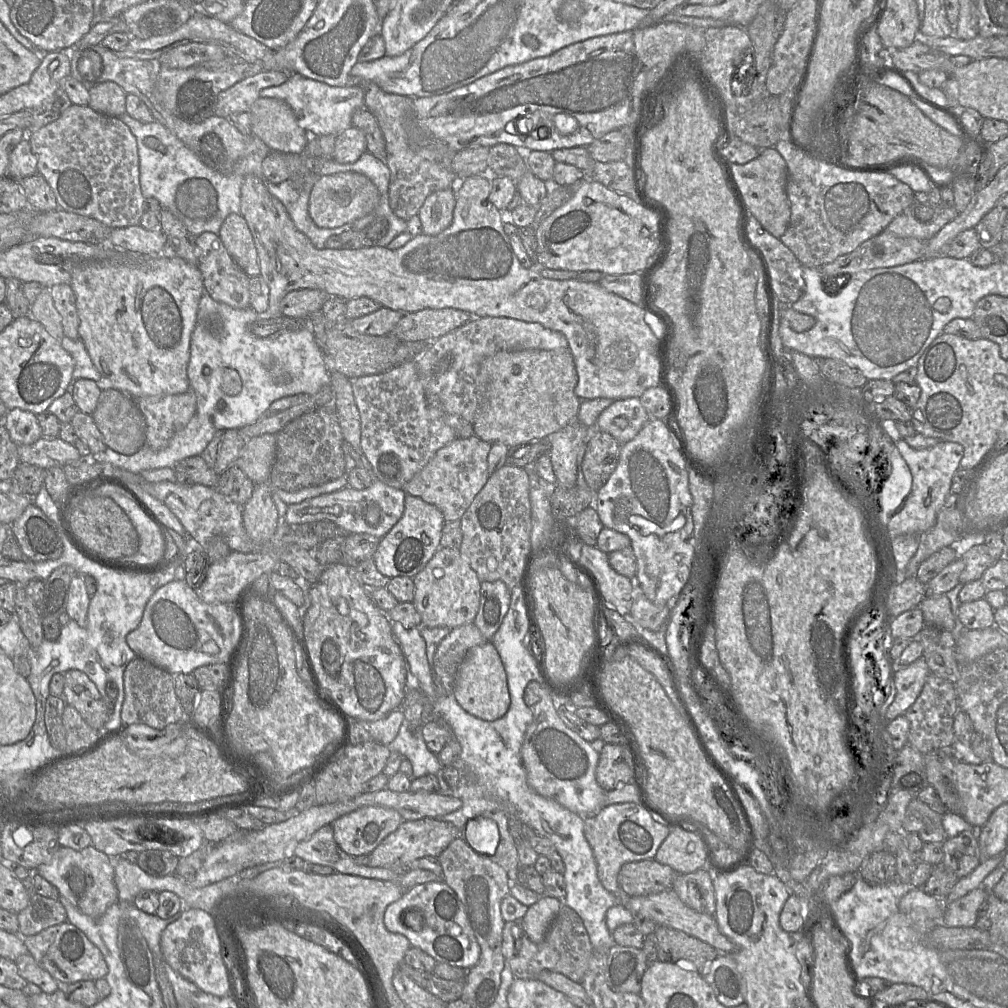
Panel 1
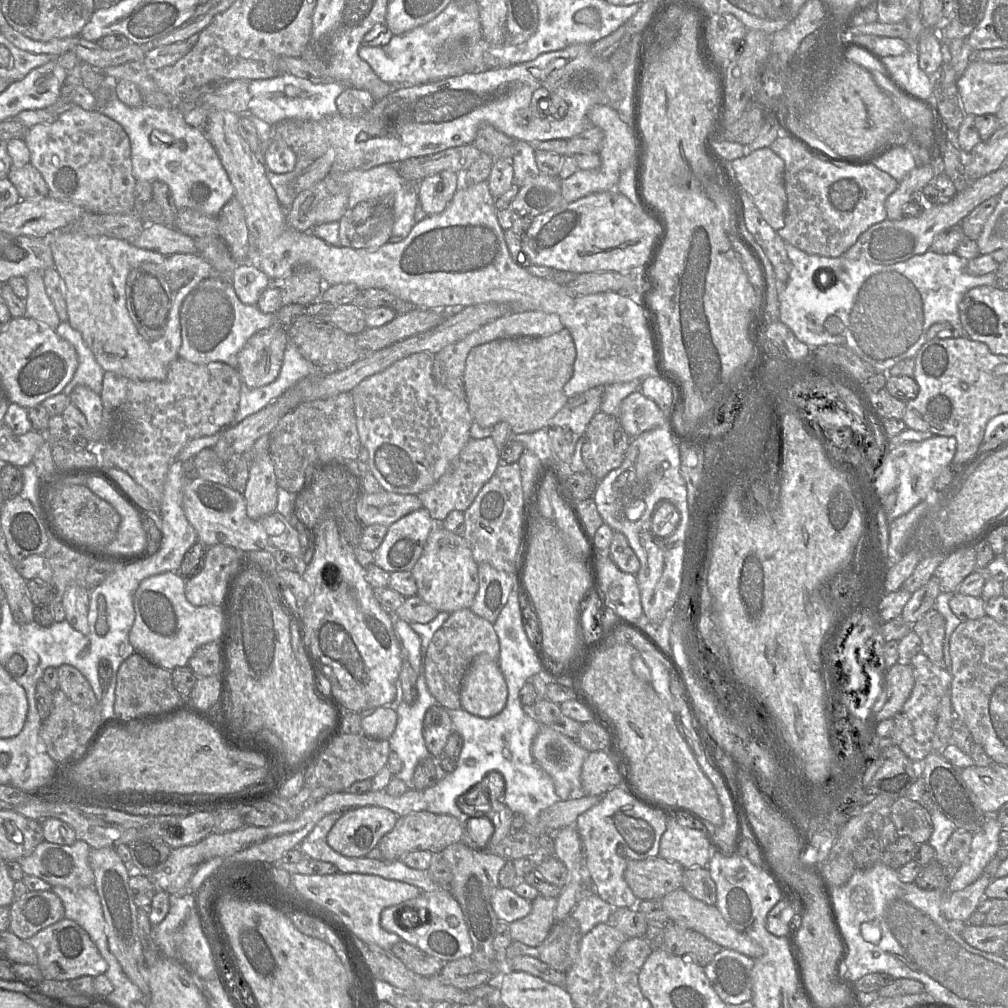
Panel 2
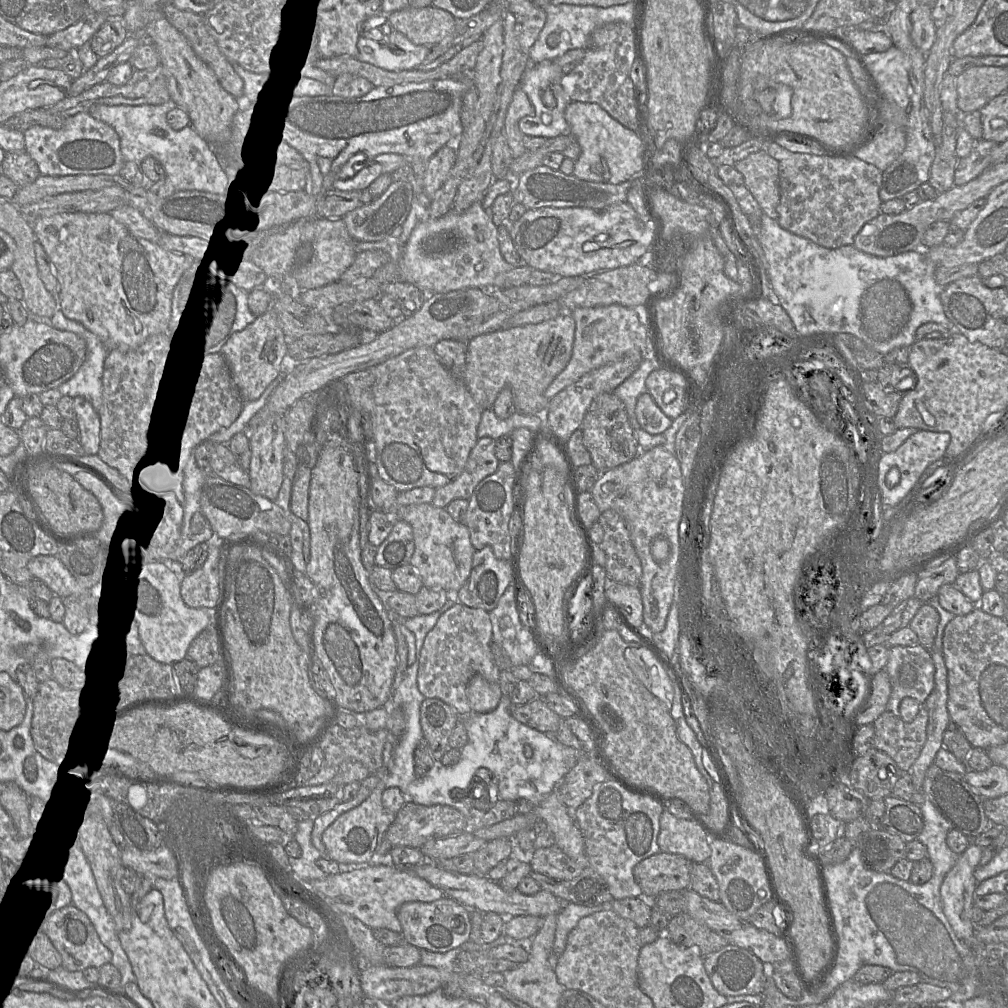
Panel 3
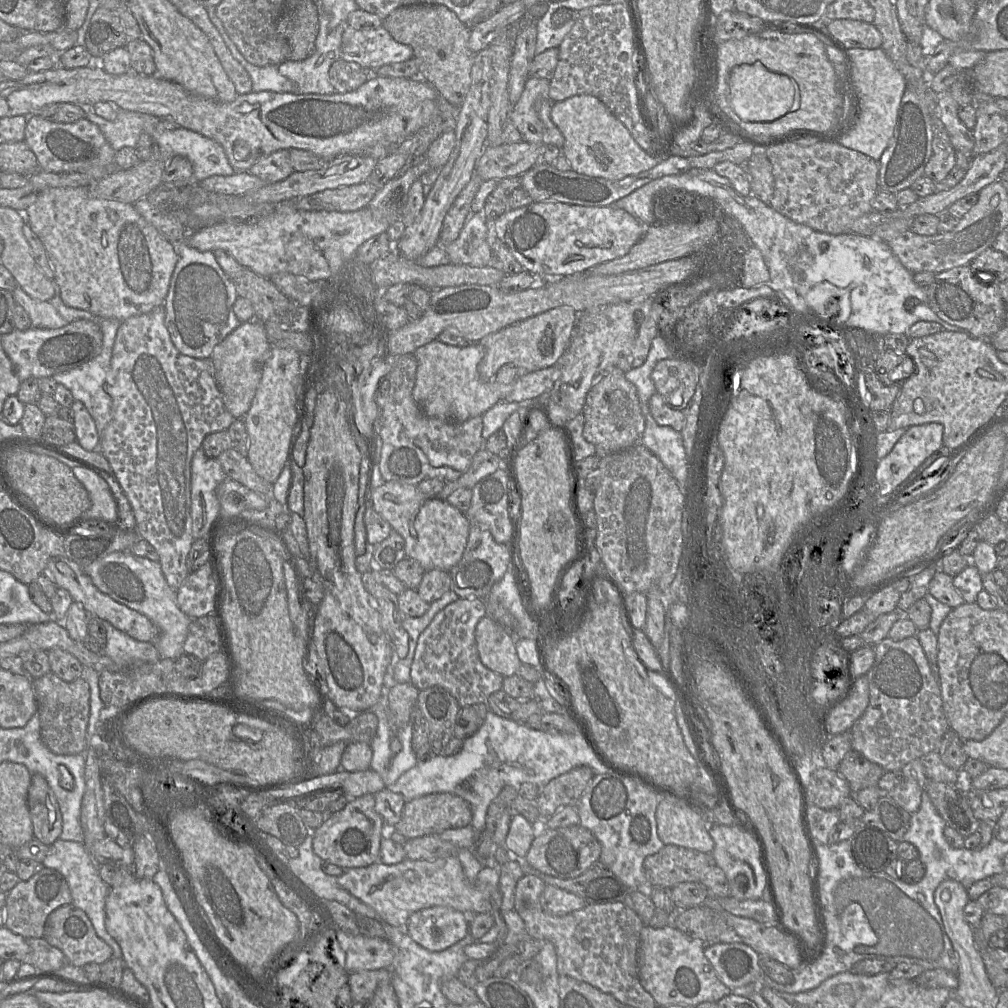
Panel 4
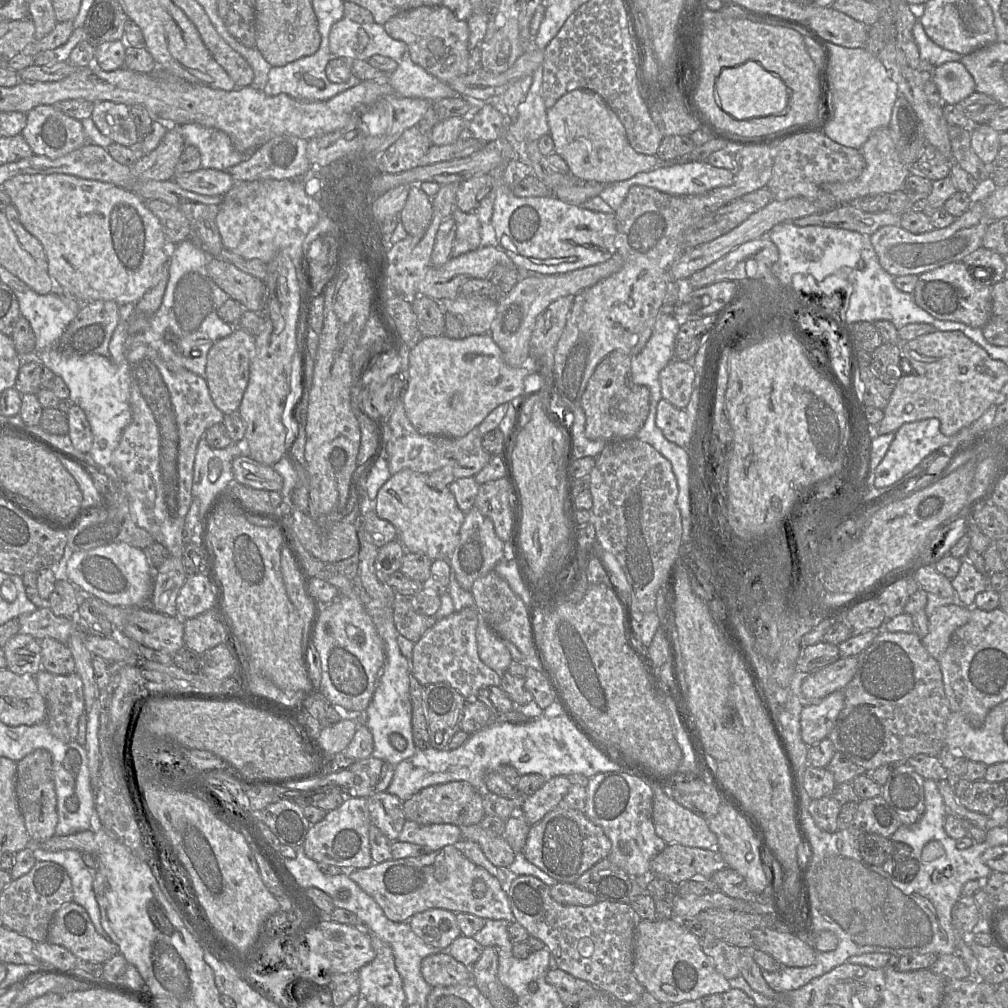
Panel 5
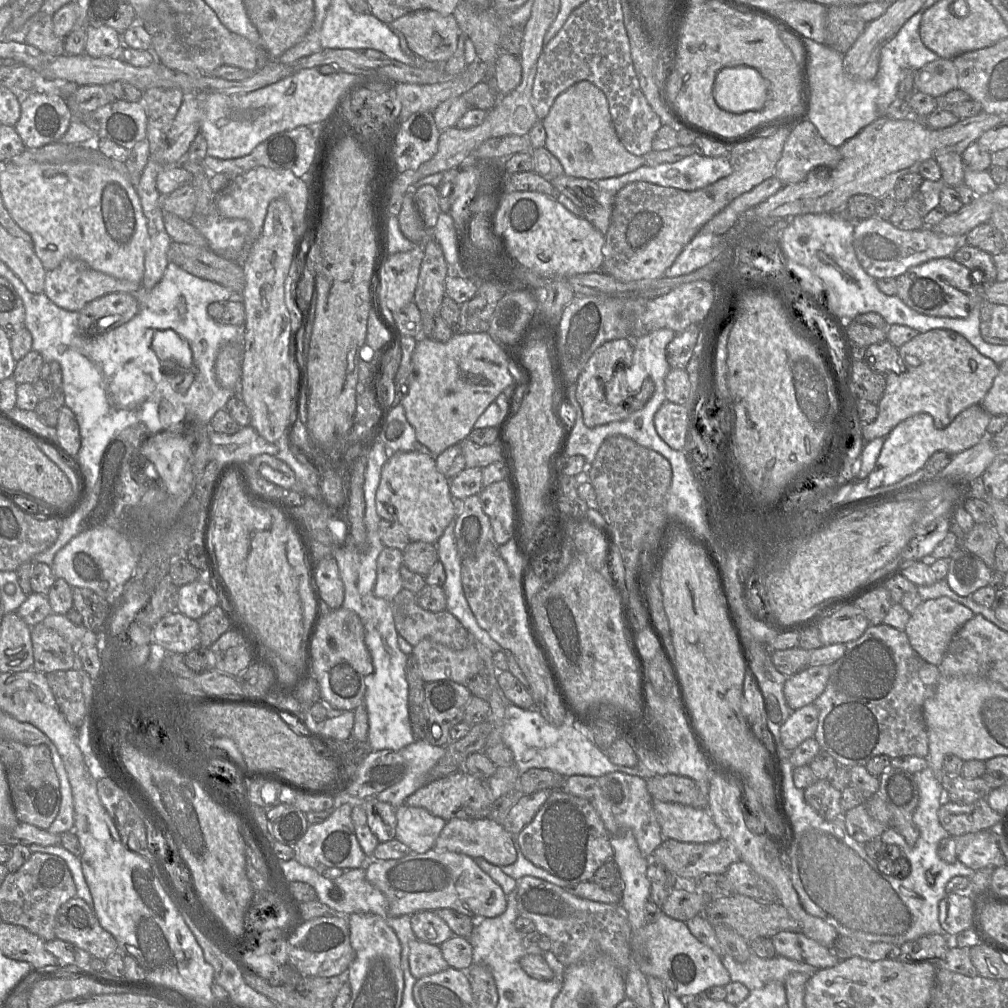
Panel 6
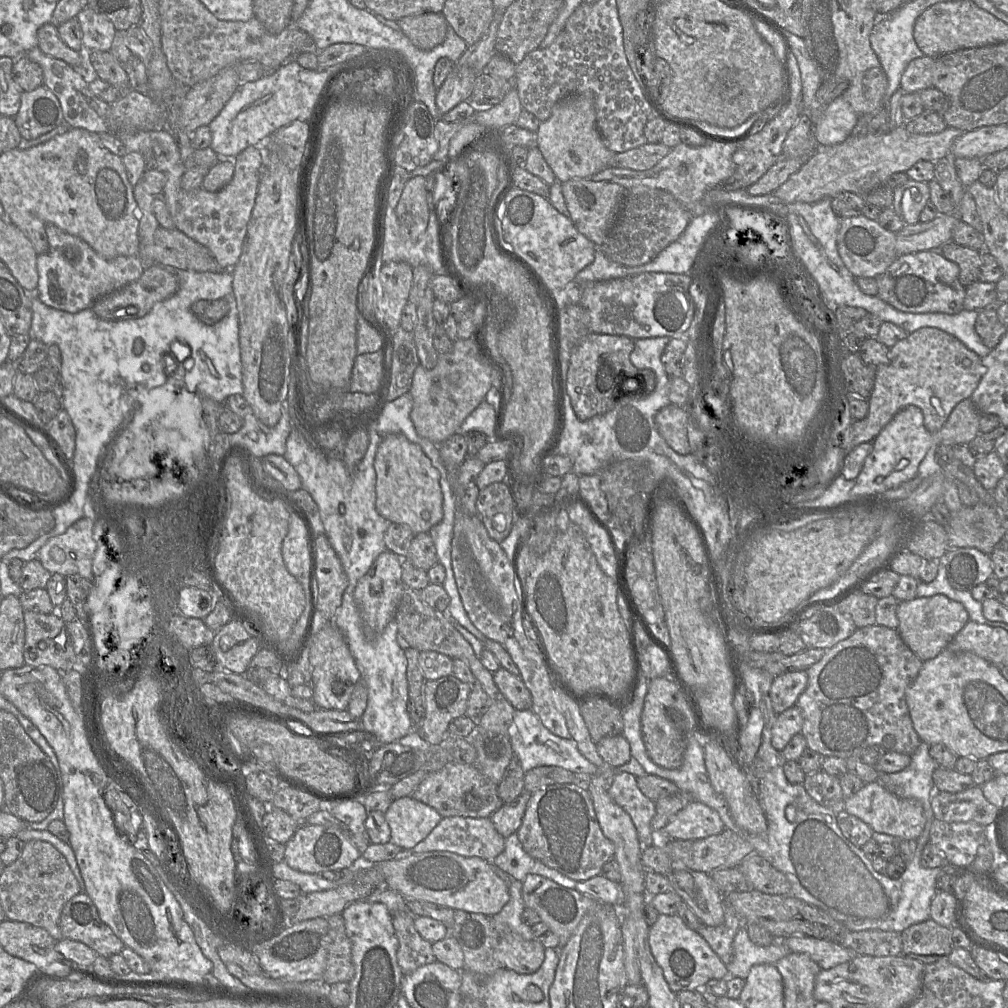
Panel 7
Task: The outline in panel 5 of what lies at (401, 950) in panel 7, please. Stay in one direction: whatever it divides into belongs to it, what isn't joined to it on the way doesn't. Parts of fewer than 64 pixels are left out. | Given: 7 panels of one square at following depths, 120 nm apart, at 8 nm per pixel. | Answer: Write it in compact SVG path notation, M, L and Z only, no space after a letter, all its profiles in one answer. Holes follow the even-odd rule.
M446 953L427 956L422 960L420 966L424 980L432 988L456 984L472 984L470 968Z

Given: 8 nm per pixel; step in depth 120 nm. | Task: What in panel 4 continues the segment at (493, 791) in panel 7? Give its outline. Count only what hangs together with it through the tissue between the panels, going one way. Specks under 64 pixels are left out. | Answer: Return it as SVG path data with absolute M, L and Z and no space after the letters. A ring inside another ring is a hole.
M432 793L406 801L394 830L405 839L413 839L430 834L439 835L447 829L463 828L471 822L471 807L463 798L453 793Z

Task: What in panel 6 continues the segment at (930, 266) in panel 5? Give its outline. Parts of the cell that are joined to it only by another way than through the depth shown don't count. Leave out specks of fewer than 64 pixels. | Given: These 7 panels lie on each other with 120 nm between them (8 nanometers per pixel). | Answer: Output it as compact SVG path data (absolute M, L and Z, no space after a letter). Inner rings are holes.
M867 218L855 223L853 247L857 259L867 274L875 279L897 278L909 268L927 261L951 257L961 247L968 245L966 235L947 236L933 232L930 228L900 230L889 220Z

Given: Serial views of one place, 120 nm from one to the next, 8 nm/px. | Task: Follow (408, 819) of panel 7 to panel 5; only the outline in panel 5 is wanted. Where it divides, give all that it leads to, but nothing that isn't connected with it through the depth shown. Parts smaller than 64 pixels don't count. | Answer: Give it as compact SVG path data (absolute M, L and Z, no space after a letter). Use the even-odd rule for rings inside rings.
M406 820L398 840L425 846L430 851L436 851L447 845L460 848L462 834L461 828L454 824L420 825Z

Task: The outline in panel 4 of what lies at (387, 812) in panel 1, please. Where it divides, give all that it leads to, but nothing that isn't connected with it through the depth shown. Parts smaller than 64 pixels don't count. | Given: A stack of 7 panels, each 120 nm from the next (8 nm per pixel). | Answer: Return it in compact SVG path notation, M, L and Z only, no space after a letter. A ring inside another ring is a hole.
M365 794L349 801L342 810L327 814L323 823L310 831L315 854L323 861L348 870L366 867L378 861L381 840L386 836L387 827L383 818L375 811L375 795Z

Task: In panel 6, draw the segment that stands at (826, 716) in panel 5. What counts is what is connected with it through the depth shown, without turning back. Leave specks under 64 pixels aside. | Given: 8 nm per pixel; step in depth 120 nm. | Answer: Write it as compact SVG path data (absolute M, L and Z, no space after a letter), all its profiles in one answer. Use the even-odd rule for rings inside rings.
M814 704L793 712L780 729L782 746L788 751L793 751L805 740L814 738L818 718L819 711Z

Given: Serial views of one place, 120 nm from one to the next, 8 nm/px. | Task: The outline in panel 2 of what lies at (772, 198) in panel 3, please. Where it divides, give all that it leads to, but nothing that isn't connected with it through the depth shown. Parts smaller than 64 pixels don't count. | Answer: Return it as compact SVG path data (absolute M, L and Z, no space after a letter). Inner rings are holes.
M770 147L747 152L741 158L731 161L736 179L749 194L765 221L775 230L785 225L787 195L784 185L784 161Z

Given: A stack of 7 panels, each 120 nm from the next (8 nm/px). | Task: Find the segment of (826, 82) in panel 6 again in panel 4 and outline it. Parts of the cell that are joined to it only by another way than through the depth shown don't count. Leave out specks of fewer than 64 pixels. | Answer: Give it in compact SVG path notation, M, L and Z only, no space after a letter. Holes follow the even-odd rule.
M847 48L852 63L851 87L860 107L855 127L838 143L879 161L894 134L901 99L907 82L882 48Z

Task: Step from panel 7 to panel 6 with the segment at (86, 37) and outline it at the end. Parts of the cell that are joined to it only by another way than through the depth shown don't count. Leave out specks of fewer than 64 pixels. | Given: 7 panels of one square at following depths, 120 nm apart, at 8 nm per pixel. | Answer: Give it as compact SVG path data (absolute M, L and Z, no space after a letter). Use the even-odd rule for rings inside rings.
M108 26L86 27L85 53L94 58L115 57L123 45L121 35Z

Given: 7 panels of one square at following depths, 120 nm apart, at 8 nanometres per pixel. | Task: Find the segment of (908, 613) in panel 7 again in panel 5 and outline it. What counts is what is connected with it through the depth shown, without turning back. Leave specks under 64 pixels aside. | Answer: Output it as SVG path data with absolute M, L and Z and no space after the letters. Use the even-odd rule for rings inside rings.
M948 604L937 608L928 618L928 633L921 642L937 661L948 648L952 634L969 621L971 611L968 608Z

